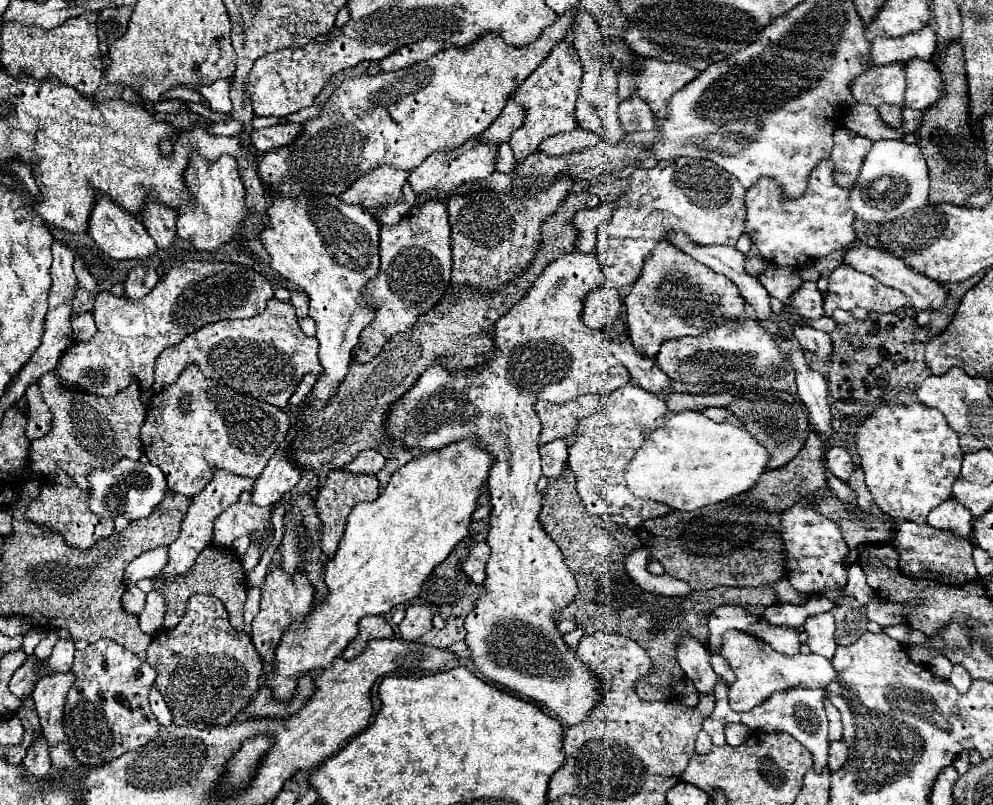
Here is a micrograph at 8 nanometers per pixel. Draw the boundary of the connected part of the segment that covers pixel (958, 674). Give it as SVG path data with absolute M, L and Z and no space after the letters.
M956 664L956 666L954 666L954 670L952 670L952 676L950 676L950 684L952 684L958 692L964 692L964 690L968 690L968 688L970 688L972 678L970 678L970 674L966 672L966 668L964 668L964 666Z

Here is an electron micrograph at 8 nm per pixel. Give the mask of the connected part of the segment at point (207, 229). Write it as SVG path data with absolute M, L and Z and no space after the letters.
M198 154L190 158L190 166L184 174L188 190L194 194L196 204L178 212L178 238L190 242L196 250L218 250L234 240L234 234L242 230L242 222L248 214L244 206L244 186L238 176L238 164L232 156L220 156L216 162L206 164Z

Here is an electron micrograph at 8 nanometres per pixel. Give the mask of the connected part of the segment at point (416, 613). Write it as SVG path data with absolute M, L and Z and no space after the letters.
M408 606L406 608L406 618L400 622L398 632L402 640L418 640L426 632L432 630L432 610L428 606Z

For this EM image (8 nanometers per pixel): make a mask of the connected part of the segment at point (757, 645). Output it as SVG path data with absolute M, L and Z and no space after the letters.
M730 630L722 638L722 648L718 650L722 656L728 658L730 668L736 674L736 682L730 684L728 690L728 702L734 712L750 712L750 708L756 708L762 704L762 700L768 700L774 692L782 692L784 688L826 688L836 678L836 668L832 660L818 656L818 654L800 654L800 656L782 656L774 652L764 640L746 636L738 630Z

